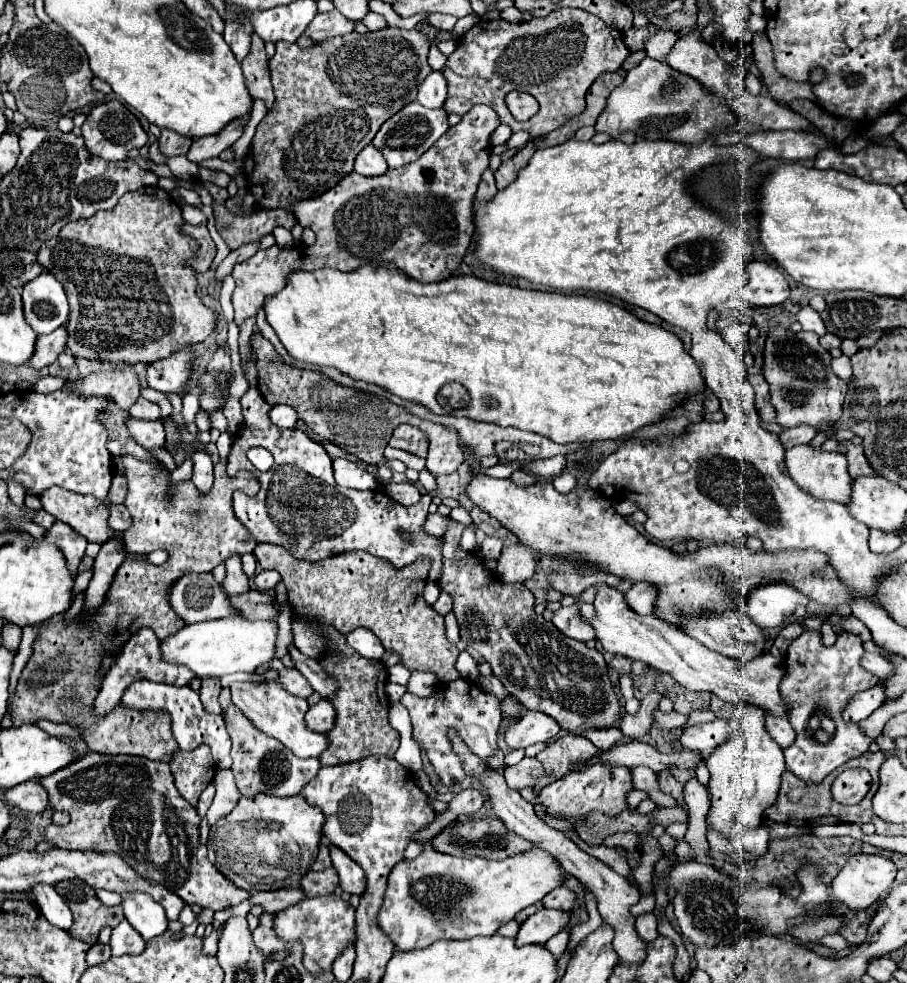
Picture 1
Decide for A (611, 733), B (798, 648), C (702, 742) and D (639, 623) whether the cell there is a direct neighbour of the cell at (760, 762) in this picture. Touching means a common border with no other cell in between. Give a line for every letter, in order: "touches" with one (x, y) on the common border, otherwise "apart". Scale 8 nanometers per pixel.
A: apart
B: touches (784, 759)
C: touches (722, 741)
D: touches (751, 704)

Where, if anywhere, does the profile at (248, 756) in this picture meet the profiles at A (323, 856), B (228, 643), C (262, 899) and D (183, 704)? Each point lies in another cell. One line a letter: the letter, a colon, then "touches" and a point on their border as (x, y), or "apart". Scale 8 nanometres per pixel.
A: apart
B: apart
C: apart
D: touches (229, 739)

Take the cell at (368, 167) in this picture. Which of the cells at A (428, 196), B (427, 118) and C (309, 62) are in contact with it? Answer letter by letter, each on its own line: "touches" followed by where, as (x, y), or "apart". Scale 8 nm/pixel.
A: touches (370, 176)
B: touches (381, 153)
C: touches (357, 155)

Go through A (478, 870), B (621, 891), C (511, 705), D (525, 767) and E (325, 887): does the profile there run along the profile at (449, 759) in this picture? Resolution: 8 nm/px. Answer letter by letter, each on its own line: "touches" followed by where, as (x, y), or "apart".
A: apart
B: touches (466, 746)
C: touches (500, 711)
D: apart
E: apart

